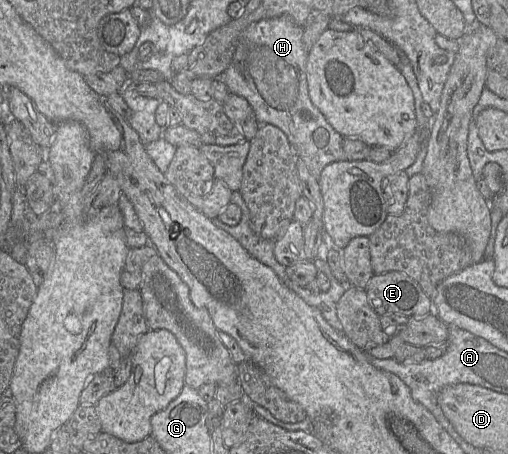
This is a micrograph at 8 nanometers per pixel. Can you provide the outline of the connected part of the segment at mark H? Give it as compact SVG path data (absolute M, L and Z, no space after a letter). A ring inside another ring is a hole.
M289 16L262 19L252 23L240 35L229 66L216 79L225 83L229 93L242 96L249 102L260 124L272 124L281 129L296 155L319 180L326 165L336 161L346 161L347 157L343 150L344 136L329 124L310 99L306 77L308 52L304 48L303 33L304 27L296 25Z

